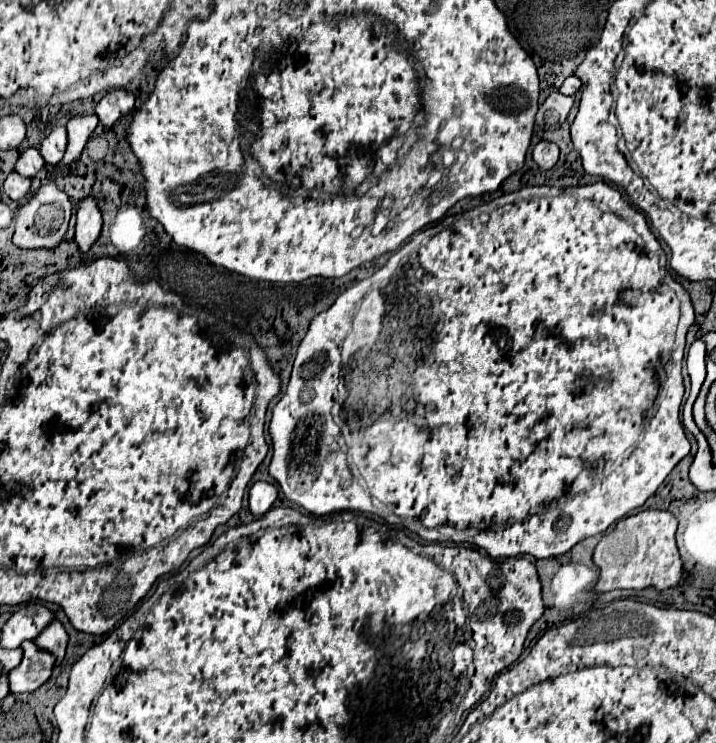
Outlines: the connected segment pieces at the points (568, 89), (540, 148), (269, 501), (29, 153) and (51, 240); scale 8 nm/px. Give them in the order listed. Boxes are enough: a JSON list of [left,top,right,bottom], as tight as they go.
[[560,76,580,96],[532,142,558,170],[250,482,278,516],[14,148,44,178],[12,182,72,248]]

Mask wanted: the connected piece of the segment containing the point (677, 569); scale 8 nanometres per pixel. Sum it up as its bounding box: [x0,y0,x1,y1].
[592,510,688,594]

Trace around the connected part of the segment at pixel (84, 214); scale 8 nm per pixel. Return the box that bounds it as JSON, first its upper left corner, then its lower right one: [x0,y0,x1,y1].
[76,196,102,252]

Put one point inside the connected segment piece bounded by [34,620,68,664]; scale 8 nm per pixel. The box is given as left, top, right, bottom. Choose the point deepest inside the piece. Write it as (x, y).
(54, 639)

